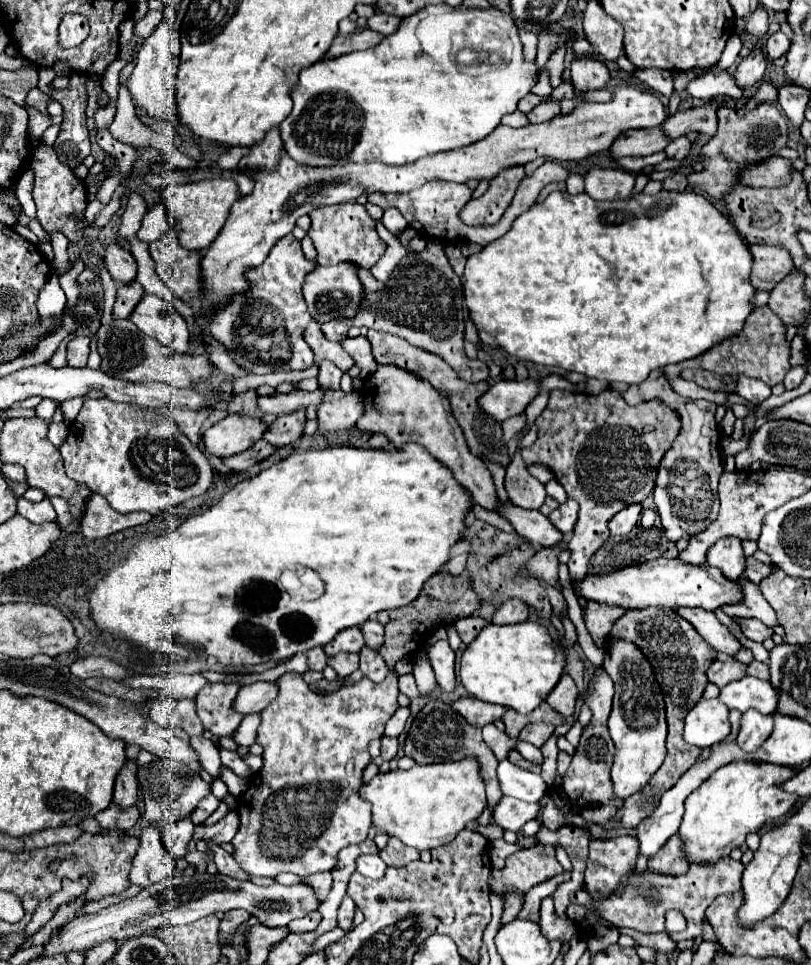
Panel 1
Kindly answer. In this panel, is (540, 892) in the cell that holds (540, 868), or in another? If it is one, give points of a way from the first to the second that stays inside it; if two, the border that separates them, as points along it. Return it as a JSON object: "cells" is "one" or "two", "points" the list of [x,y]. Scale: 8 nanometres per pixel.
{"cells":"two","points":[[524,894],[527,894],[533,887],[564,873],[564,871]]}

